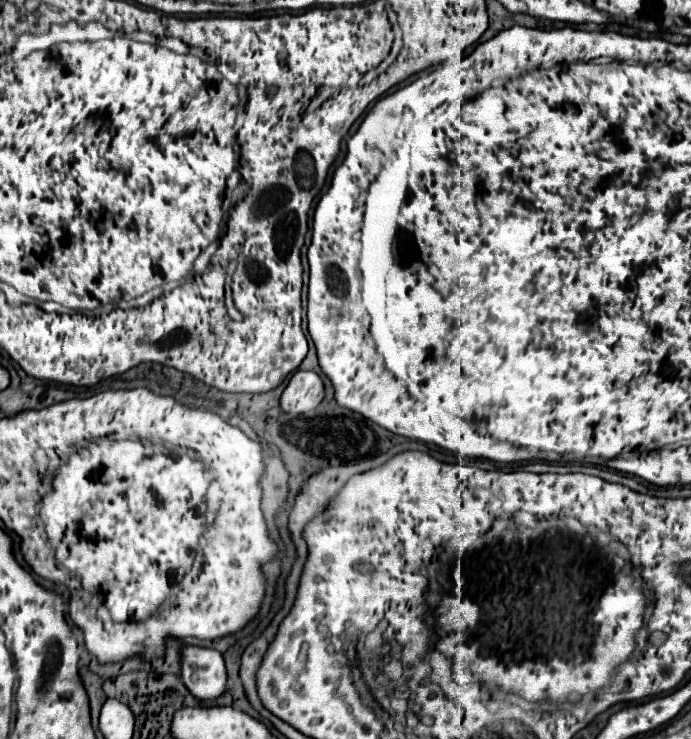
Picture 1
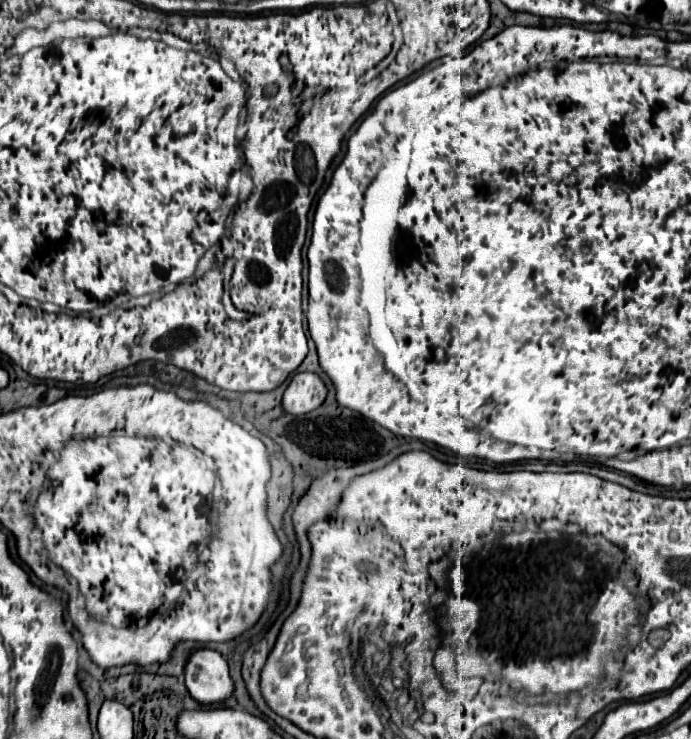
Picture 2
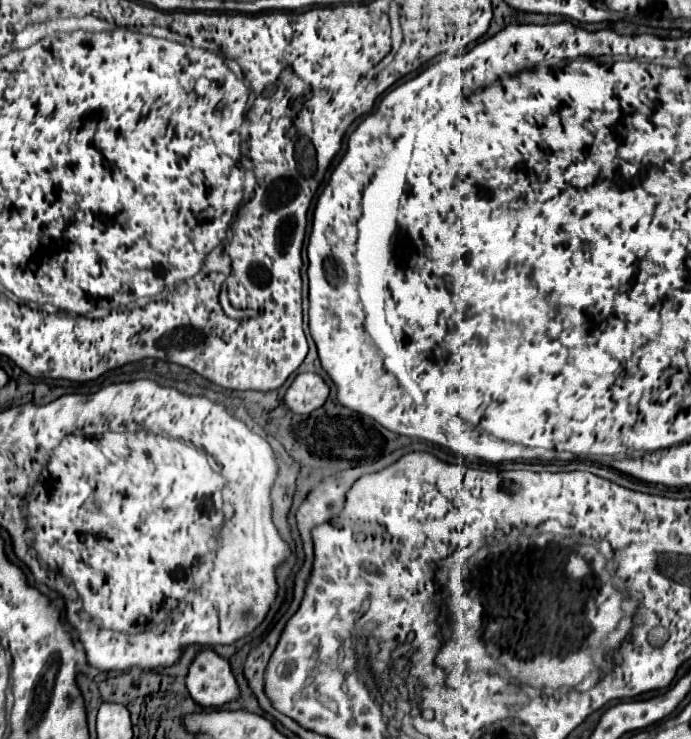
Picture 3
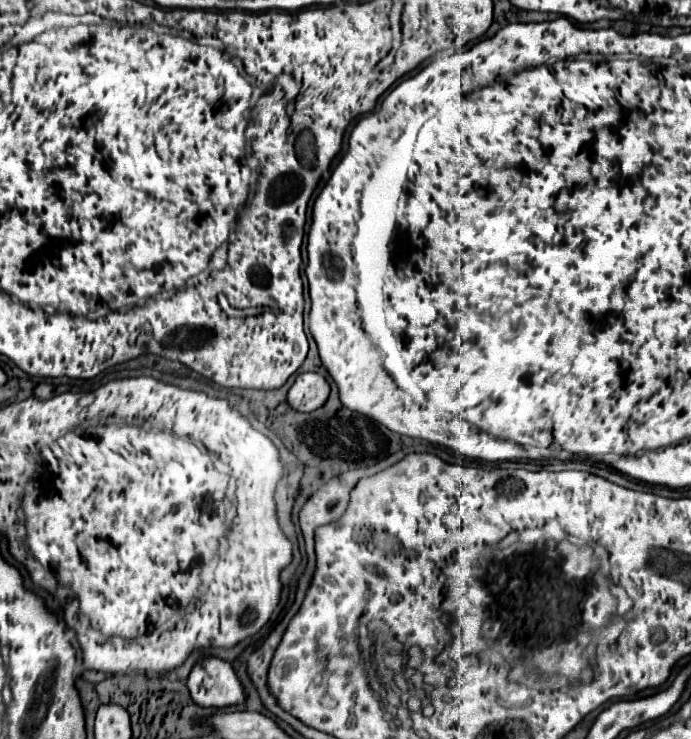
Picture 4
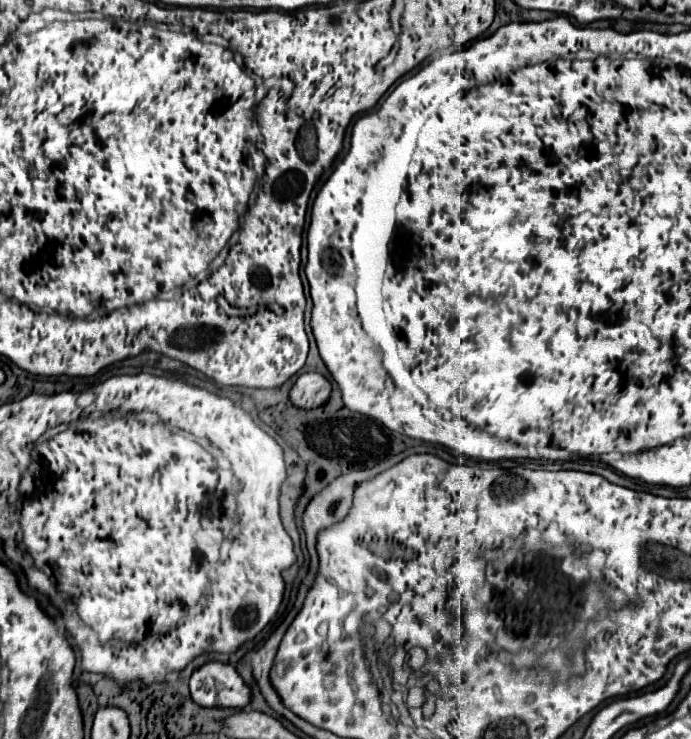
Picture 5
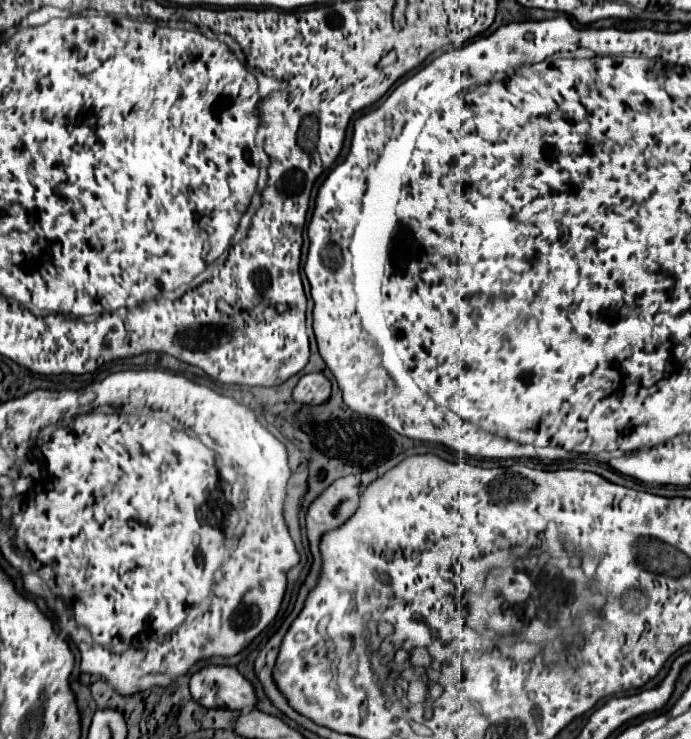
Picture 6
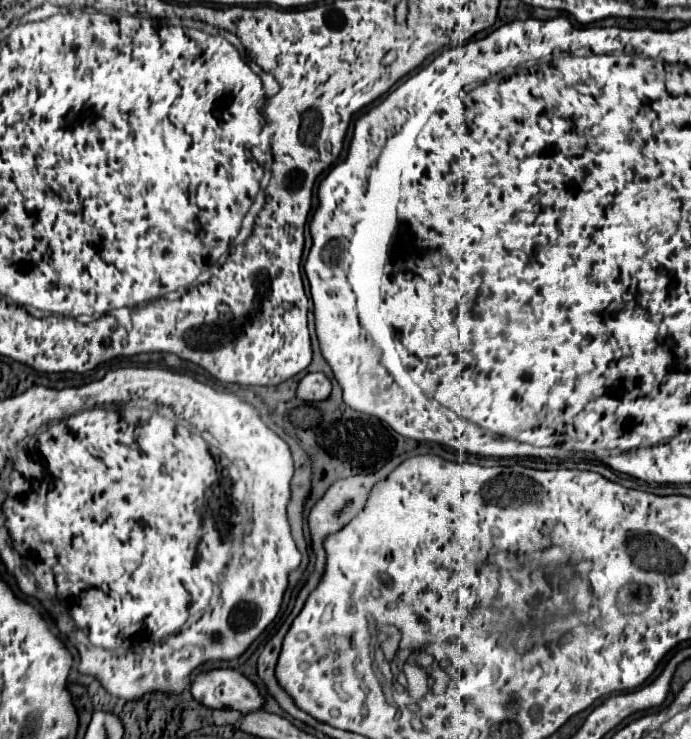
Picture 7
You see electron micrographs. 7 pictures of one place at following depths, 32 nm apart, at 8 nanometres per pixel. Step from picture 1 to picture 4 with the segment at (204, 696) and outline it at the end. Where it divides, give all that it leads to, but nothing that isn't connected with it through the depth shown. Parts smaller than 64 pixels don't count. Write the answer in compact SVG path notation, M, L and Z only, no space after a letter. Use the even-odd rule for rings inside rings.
M218 658L196 664L188 676L188 688L198 706L224 708L246 702L246 690L234 668Z

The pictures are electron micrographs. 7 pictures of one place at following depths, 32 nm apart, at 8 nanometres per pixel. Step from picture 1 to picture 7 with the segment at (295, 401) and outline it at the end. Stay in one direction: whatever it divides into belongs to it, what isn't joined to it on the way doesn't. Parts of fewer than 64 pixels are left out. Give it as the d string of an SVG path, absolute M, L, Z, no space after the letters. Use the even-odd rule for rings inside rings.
M314 372L306 374L298 386L298 396L306 403L315 404L325 400L331 393L332 383L326 374L322 372Z

